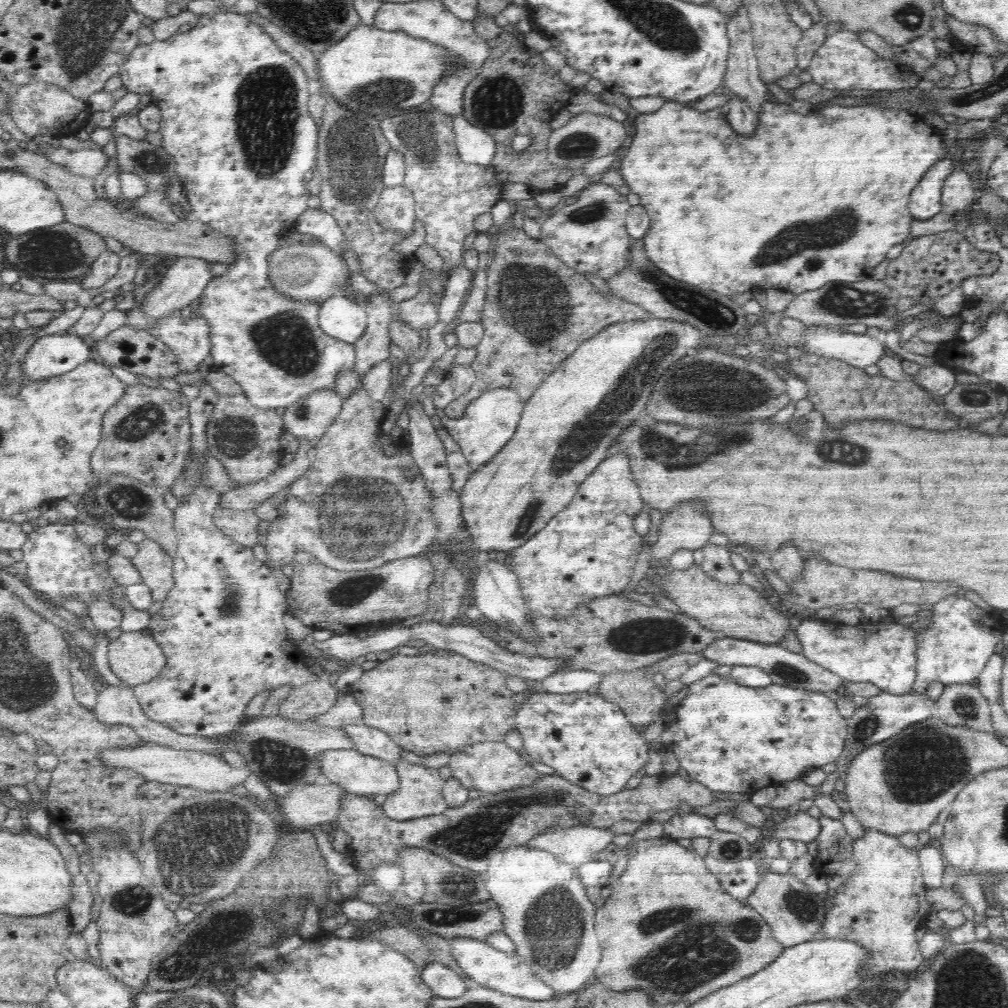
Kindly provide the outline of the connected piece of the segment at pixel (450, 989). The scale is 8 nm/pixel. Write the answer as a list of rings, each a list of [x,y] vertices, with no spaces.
[[[437,961],[424,967],[421,979],[432,989],[434,997],[442,998],[460,998],[471,985],[462,975]]]

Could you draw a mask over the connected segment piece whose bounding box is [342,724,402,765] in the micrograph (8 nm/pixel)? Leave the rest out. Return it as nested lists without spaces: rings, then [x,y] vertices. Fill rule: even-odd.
[[[363,724],[342,726],[342,730],[352,739],[354,748],[363,755],[382,758],[393,765],[402,760],[402,748],[390,738],[390,735],[376,728],[365,727]]]

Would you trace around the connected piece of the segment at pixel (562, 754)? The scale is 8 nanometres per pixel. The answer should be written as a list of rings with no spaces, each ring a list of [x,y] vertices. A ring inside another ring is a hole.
[[[531,691],[519,705],[515,722],[517,730],[523,736],[523,753],[529,760],[551,766],[556,774],[572,784],[598,795],[608,796],[621,792],[628,780],[635,777],[648,760],[648,745],[644,733],[628,721],[628,716],[624,715],[617,704],[599,694]]]

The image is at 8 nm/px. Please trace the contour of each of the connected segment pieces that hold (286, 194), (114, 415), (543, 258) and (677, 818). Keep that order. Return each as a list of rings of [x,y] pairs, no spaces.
[[[224,12],[212,13],[210,16],[199,18],[197,25],[188,32],[176,34],[168,40],[154,40],[149,44],[138,45],[132,50],[131,55],[120,64],[120,77],[123,86],[129,92],[142,96],[150,94],[153,97],[150,104],[160,108],[162,121],[160,124],[160,136],[162,136],[162,150],[172,156],[176,162],[176,171],[186,190],[187,201],[191,204],[191,218],[196,218],[204,224],[208,224],[212,230],[234,238],[236,243],[237,257],[228,265],[224,274],[213,277],[207,282],[206,288],[199,296],[199,314],[208,321],[212,348],[209,352],[209,362],[214,366],[220,366],[222,372],[231,376],[243,389],[243,394],[256,408],[260,410],[275,410],[276,408],[288,408],[298,403],[304,396],[310,396],[319,391],[332,391],[336,387],[336,378],[342,372],[355,372],[356,353],[354,344],[328,336],[320,327],[318,320],[319,302],[308,300],[294,300],[276,291],[269,281],[268,255],[276,251],[282,242],[281,235],[296,229],[298,216],[308,210],[309,192],[307,183],[304,182],[306,173],[315,167],[318,157],[318,121],[309,112],[307,103],[311,95],[308,93],[307,74],[300,63],[297,63],[284,49],[263,31],[263,28],[252,22],[247,16],[240,13]]]
[[[127,386],[122,400],[108,408],[102,419],[102,438],[90,460],[95,478],[106,482],[106,474],[120,472],[130,474],[132,478],[155,486],[160,491],[170,488],[182,473],[191,450],[188,404],[182,393],[170,392],[162,386]]]
[[[523,229],[500,231],[493,238],[491,251],[485,270],[488,286],[481,320],[485,334],[475,346],[476,357],[469,364],[475,371],[475,382],[471,390],[446,406],[443,411],[447,417],[462,417],[471,401],[482,392],[496,388],[510,388],[526,402],[563,359],[567,359],[580,344],[592,338],[599,330],[614,323],[651,318],[649,312],[636,304],[622,298],[602,295],[585,275],[566,266],[540,239],[529,238]]]
[[[695,812],[674,815],[664,823],[664,836],[675,841],[680,838],[710,838],[716,831],[713,818]]]

